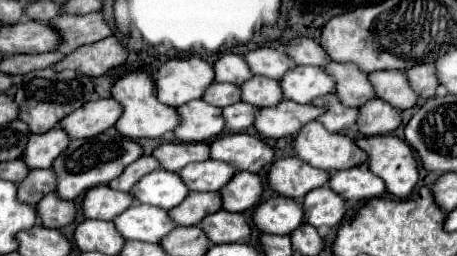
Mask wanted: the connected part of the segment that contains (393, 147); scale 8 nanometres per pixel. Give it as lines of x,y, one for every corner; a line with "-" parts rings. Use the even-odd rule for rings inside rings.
376,135
356,139
356,145
370,155
368,167
384,179
388,193
404,199
414,191
420,171
416,153
406,141
394,135

